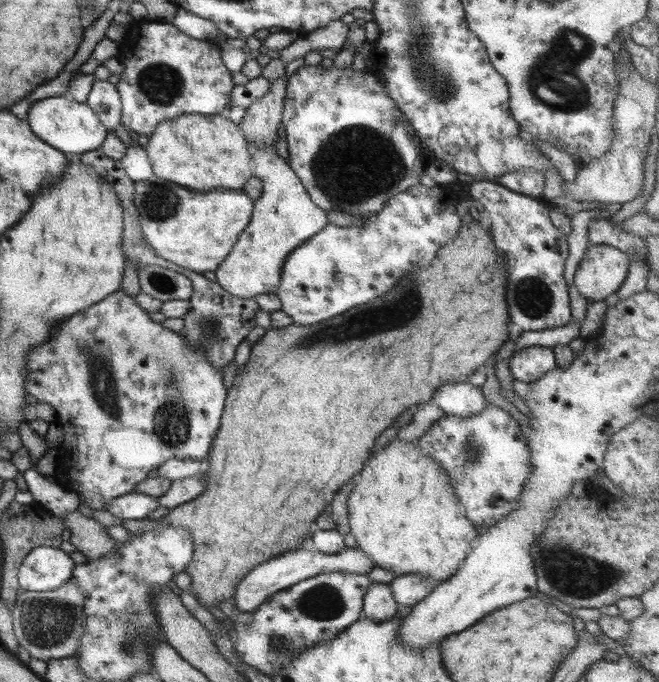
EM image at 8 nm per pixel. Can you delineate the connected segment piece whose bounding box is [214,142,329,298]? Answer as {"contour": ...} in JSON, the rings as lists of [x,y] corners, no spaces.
{"contour":[[[248,142],[248,150],[252,156],[254,177],[260,178],[263,182],[262,194],[254,201],[250,223],[238,237],[228,257],[214,272],[218,279],[216,283],[228,293],[240,298],[254,298],[258,294],[277,292],[281,282],[281,266],[285,259],[296,247],[304,245],[309,238],[316,236],[329,223],[325,210],[310,198],[298,175],[286,159],[278,155],[274,145],[252,145]]]}

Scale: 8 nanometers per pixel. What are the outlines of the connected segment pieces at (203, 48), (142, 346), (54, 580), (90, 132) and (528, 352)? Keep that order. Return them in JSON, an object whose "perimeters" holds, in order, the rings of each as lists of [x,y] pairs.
{"perimeters":[[[[134,21],[131,24],[130,36],[134,36],[134,38],[130,38],[130,40],[125,40],[120,47],[120,51],[116,56],[122,64],[124,64],[124,71],[119,75],[120,79],[118,79],[118,83],[116,83],[116,88],[120,93],[121,98],[121,110],[122,110],[122,122],[123,126],[128,129],[130,132],[136,132],[138,134],[146,134],[151,135],[154,130],[156,130],[156,126],[160,124],[160,122],[164,122],[166,120],[172,120],[172,118],[178,118],[178,116],[182,116],[182,114],[222,114],[224,109],[227,109],[230,104],[230,92],[232,92],[232,88],[234,88],[234,80],[232,79],[232,73],[226,68],[224,64],[220,48],[213,42],[208,42],[204,40],[197,40],[197,38],[192,38],[187,34],[184,34],[174,26],[174,24],[166,23],[165,21]]],[[[118,290],[110,296],[106,296],[102,301],[94,304],[84,313],[76,314],[64,323],[58,324],[52,330],[52,338],[48,342],[32,348],[26,354],[29,374],[25,385],[26,394],[34,396],[38,402],[47,402],[53,410],[58,412],[58,416],[60,416],[58,424],[64,428],[63,431],[66,432],[66,436],[82,436],[82,438],[63,438],[62,444],[58,447],[58,463],[54,473],[56,481],[61,487],[78,494],[80,502],[88,504],[94,510],[108,510],[106,506],[108,506],[110,500],[134,492],[136,484],[146,479],[150,470],[157,469],[168,459],[204,460],[206,466],[206,458],[208,458],[212,440],[214,440],[214,436],[220,428],[228,394],[228,389],[225,388],[223,382],[223,372],[216,370],[214,364],[204,356],[204,348],[188,346],[184,342],[186,338],[181,333],[174,332],[174,330],[166,328],[164,324],[151,320],[149,314],[137,304],[135,296],[130,296],[123,290]]],[[[36,546],[23,560],[18,570],[20,588],[33,592],[57,590],[66,584],[74,572],[72,555],[60,548]]],[[[66,95],[47,97],[35,102],[30,106],[26,120],[38,138],[68,156],[80,156],[88,150],[100,148],[109,132],[88,104],[71,100]]],[[[544,346],[522,348],[507,360],[513,378],[526,383],[537,382],[557,366],[554,351]]]]}

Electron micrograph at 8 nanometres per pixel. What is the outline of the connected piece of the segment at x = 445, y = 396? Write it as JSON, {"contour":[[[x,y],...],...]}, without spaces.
{"contour":[[[446,382],[434,391],[431,400],[446,415],[468,417],[484,410],[487,405],[486,399],[480,387],[472,386],[466,382]]]}

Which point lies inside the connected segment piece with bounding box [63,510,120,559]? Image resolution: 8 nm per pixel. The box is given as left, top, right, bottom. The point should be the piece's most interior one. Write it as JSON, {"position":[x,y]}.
{"position":[89,536]}

